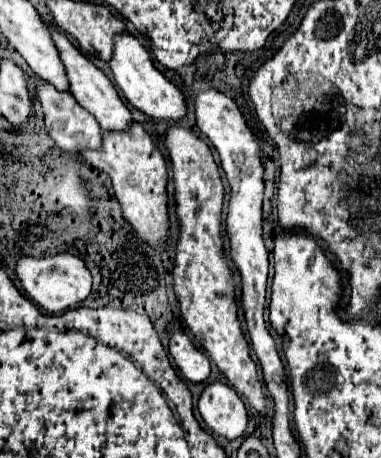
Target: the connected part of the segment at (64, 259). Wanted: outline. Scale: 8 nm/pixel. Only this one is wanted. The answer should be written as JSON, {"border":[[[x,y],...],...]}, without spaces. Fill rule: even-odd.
{"border":[[[57,254],[47,258],[31,258],[19,256],[17,258],[17,278],[31,300],[35,300],[41,308],[49,314],[65,312],[71,306],[83,302],[91,292],[91,272],[85,262],[73,254]]]}

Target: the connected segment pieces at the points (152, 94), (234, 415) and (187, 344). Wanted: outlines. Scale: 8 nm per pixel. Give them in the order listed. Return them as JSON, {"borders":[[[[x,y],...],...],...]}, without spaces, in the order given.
{"borders":[[[[129,32],[115,34],[115,48],[113,48],[113,58],[109,60],[109,66],[125,98],[141,112],[149,114],[155,120],[181,120],[185,116],[187,108],[185,108],[183,94],[155,68],[151,56],[145,56],[145,46],[133,34]]],[[[207,384],[199,396],[197,408],[207,426],[229,440],[239,438],[247,428],[247,412],[243,400],[229,384]]],[[[175,332],[169,340],[169,354],[173,356],[179,372],[183,374],[185,380],[191,382],[205,382],[211,366],[209,358],[195,348],[191,338],[185,332]]]]}

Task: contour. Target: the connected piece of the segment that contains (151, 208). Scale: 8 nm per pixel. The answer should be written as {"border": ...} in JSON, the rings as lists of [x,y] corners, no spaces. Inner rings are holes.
{"border":[[[131,122],[129,130],[103,132],[101,150],[85,150],[83,160],[89,162],[93,168],[109,174],[115,196],[123,210],[123,218],[133,226],[137,236],[149,242],[153,248],[163,246],[169,234],[167,166],[143,126],[139,122]]]}

